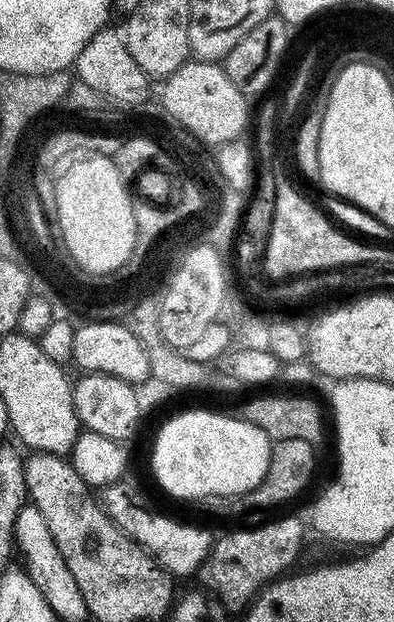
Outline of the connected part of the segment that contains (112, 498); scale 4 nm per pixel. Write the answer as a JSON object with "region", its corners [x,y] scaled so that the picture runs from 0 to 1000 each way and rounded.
{"region":[[[292,778],[264,781],[254,788],[254,812],[266,820],[292,842],[345,875],[355,875],[373,887],[396,899],[411,915],[424,916],[444,931],[459,932],[480,926],[500,924],[505,913],[518,907],[538,876],[538,859],[530,859],[513,846],[490,846],[482,839],[449,839],[442,833],[429,833],[421,826],[398,826],[391,820],[378,820],[355,802],[340,801],[330,788],[317,788],[317,780]]]}

